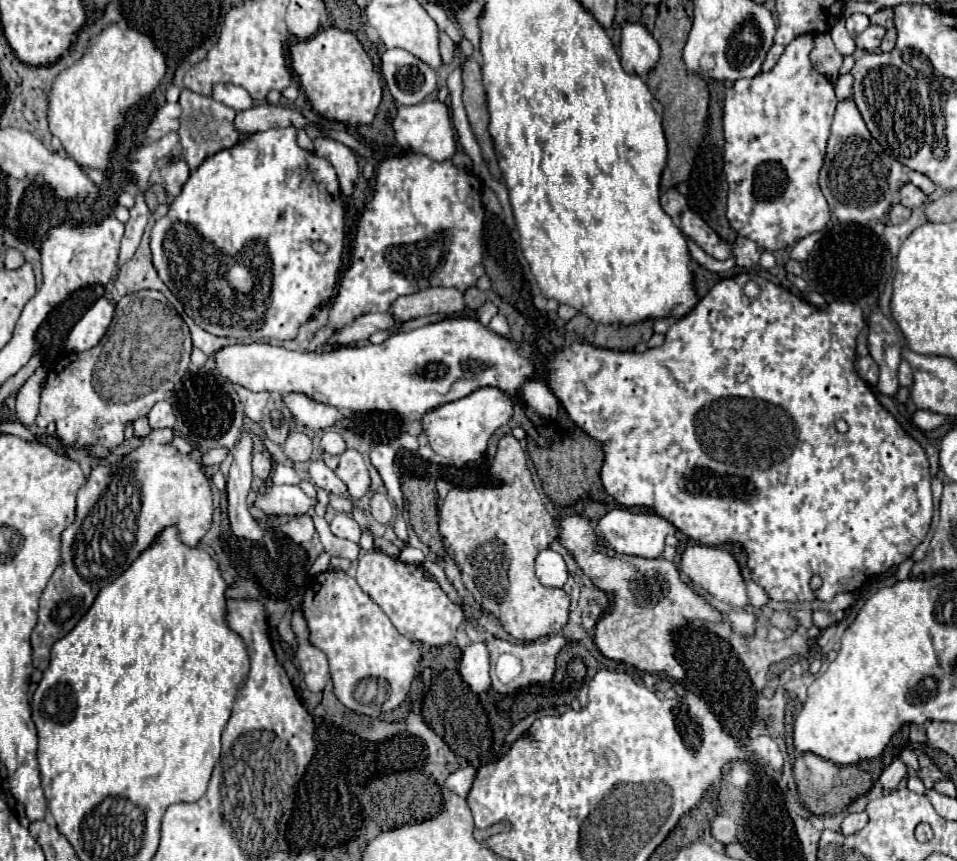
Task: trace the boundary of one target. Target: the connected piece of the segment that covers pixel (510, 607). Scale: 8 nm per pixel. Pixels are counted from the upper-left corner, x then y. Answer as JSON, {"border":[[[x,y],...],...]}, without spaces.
{"border":[[[509,434],[499,440],[497,454],[487,474],[497,484],[449,490],[439,516],[441,536],[453,550],[453,558],[461,568],[461,580],[465,588],[485,612],[493,614],[503,624],[505,632],[509,632],[519,642],[533,642],[549,634],[559,634],[569,622],[569,594],[565,590],[545,588],[535,576],[535,558],[557,538],[557,528],[545,510],[537,488],[533,486],[533,478],[527,468],[527,456],[515,436]]]}

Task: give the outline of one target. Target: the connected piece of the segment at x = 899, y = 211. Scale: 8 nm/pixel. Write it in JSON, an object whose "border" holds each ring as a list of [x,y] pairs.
{"border":[[[895,204],[895,206],[891,208],[891,212],[889,212],[891,224],[903,224],[909,216],[911,216],[911,210],[905,208],[905,206],[901,206],[901,204]]]}

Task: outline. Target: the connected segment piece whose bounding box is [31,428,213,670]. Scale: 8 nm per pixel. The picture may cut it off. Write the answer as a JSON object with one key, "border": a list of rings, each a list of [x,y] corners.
{"border":[[[171,428],[153,430],[137,450],[127,454],[123,466],[113,466],[109,462],[99,462],[93,466],[91,476],[77,494],[75,522],[67,526],[67,530],[63,530],[61,534],[61,562],[55,568],[57,574],[53,572],[39,600],[39,622],[31,634],[35,668],[45,670],[49,666],[51,646],[75,628],[75,624],[81,620],[81,616],[85,616],[85,612],[93,604],[99,590],[111,584],[119,574],[123,574],[165,526],[177,524],[181,540],[189,546],[195,546],[211,528],[213,522],[211,480],[201,462],[193,460],[189,454],[181,454],[173,446],[171,442],[173,436],[175,434]]]}

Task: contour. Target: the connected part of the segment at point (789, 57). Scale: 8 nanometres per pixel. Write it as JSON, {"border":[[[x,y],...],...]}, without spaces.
{"border":[[[801,34],[797,36],[791,44],[785,46],[785,52],[783,56],[779,58],[779,62],[773,66],[773,70],[769,72],[761,72],[759,76],[755,78],[743,78],[743,80],[737,80],[733,88],[729,88],[725,92],[725,106],[723,106],[723,132],[725,132],[725,156],[723,156],[723,170],[725,170],[725,176],[727,176],[727,182],[729,182],[729,198],[727,198],[727,218],[729,218],[729,224],[731,228],[739,234],[739,236],[745,236],[745,238],[751,238],[753,242],[757,242],[763,250],[767,252],[777,252],[777,250],[783,250],[783,248],[789,248],[789,246],[795,246],[801,238],[813,234],[813,232],[819,232],[827,226],[829,222],[829,206],[827,206],[827,200],[823,198],[823,192],[819,190],[819,170],[823,166],[823,158],[825,158],[825,146],[827,146],[827,138],[831,134],[831,118],[835,114],[835,106],[837,106],[837,100],[835,100],[835,92],[833,92],[833,84],[823,76],[819,74],[811,62],[809,62],[809,54],[813,50],[813,36],[811,34]]]}

